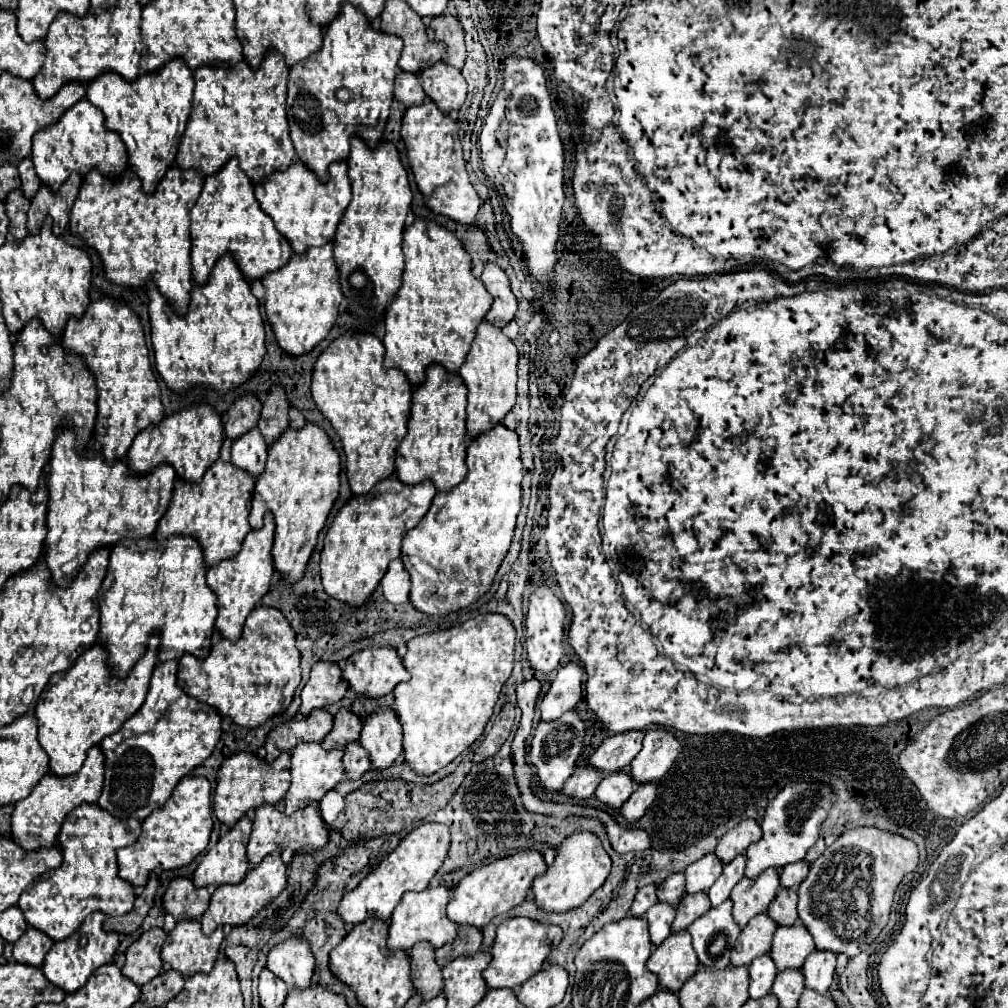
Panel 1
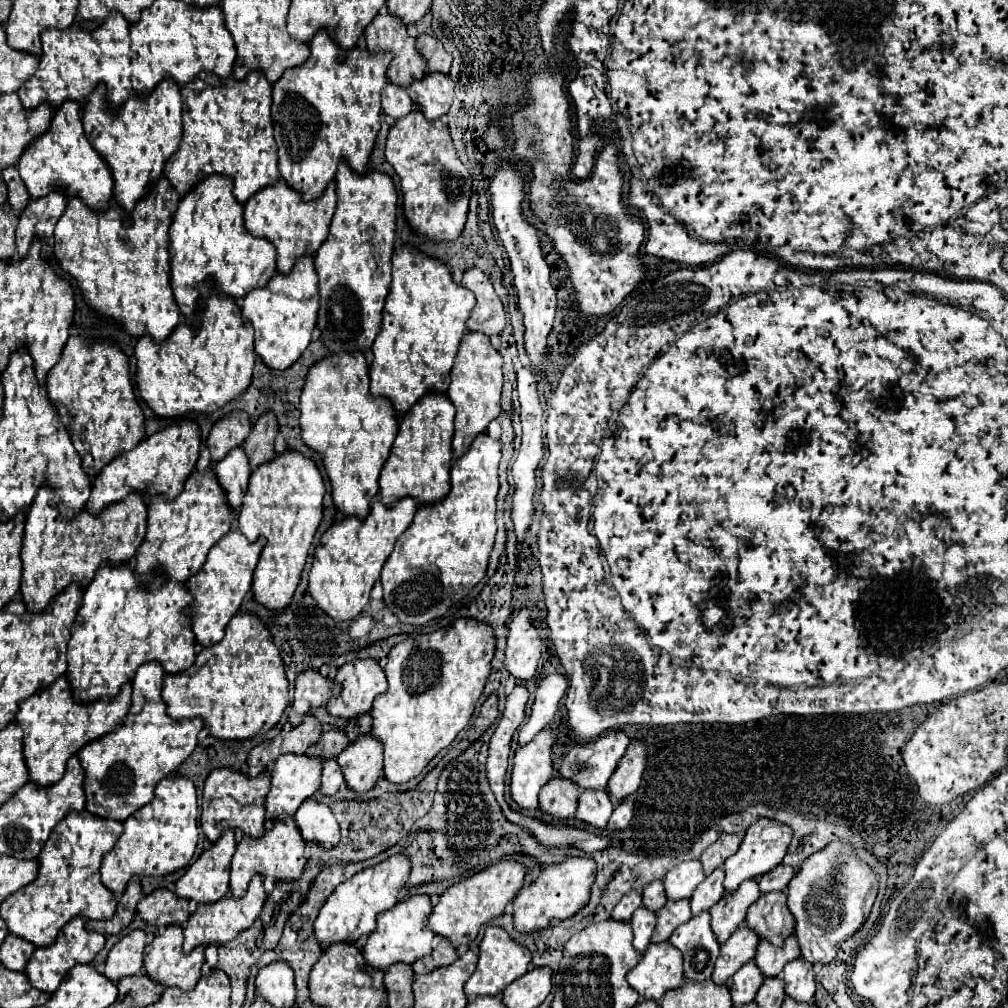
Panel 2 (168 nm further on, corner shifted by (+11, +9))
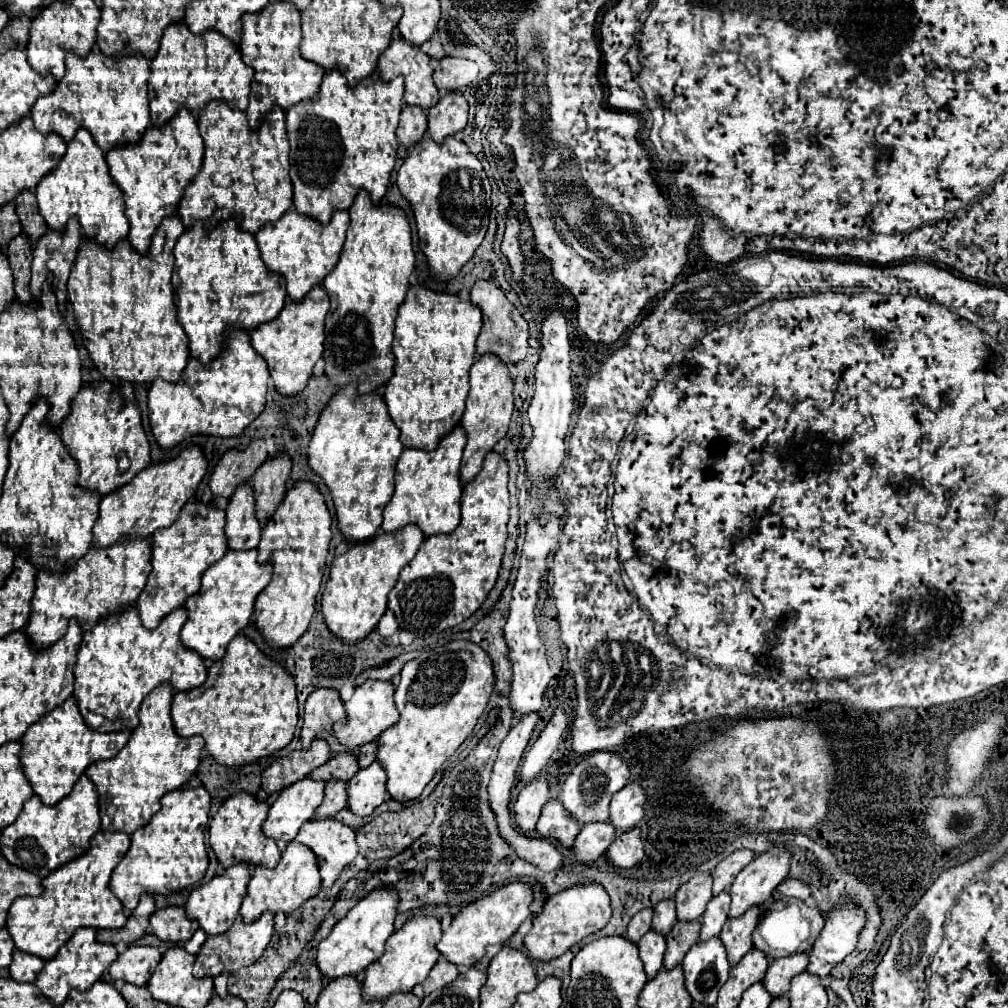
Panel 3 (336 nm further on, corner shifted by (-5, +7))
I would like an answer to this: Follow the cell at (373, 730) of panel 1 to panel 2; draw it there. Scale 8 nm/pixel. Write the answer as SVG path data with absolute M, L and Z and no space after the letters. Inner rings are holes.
M360 736L350 744L336 762L342 768L346 786L354 792L368 792L376 786L376 780L382 772L382 748L374 736Z

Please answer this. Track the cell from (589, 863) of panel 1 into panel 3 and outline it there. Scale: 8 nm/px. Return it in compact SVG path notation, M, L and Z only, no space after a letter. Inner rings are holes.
M596 882L574 884L562 892L552 894L552 898L546 900L542 912L536 914L532 920L532 930L524 938L524 946L532 958L538 958L538 960L558 958L570 946L578 944L584 936L604 928L610 920L610 914L612 914L610 898L608 898L608 892L604 890L604 886L600 886Z

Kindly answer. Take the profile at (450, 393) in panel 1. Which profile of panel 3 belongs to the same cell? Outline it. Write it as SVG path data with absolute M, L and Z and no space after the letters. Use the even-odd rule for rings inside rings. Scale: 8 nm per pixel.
M458 424L448 436L442 436L434 450L406 448L402 452L396 466L396 490L384 510L382 528L386 532L394 532L406 524L418 524L424 534L448 534L458 526L462 498L460 464L464 442L466 434Z

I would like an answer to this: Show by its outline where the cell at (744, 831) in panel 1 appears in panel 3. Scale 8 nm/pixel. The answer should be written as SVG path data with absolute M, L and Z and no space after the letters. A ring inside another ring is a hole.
M736 850L732 852L730 856L726 856L712 872L712 878L714 878L714 894L720 894L722 890L728 890L730 884L734 882L736 874L748 864L752 862L756 854L752 850Z

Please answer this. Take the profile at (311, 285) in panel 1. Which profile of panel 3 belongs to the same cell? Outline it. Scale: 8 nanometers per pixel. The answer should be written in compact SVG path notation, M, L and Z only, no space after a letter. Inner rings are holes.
M318 284L300 302L288 300L272 322L260 324L252 330L252 346L266 358L272 382L280 394L292 396L304 390L304 386L308 384L312 368L324 352L324 320L328 310L330 302L326 290Z

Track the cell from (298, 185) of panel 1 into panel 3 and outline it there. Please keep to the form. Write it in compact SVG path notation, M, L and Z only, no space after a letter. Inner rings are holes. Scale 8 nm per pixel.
M290 208L276 224L270 222L260 228L260 232L256 232L256 242L262 252L264 264L286 278L286 290L292 300L302 300L308 290L316 284L322 284L326 274L336 266L348 224L348 210L336 210L328 224L320 224L320 220L300 214L296 208Z

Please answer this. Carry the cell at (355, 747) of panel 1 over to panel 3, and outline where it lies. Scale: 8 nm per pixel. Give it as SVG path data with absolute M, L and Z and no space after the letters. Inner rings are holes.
M326 782L326 796L324 796L324 802L318 806L316 814L334 816L346 806L346 802L348 802L348 784L346 782Z

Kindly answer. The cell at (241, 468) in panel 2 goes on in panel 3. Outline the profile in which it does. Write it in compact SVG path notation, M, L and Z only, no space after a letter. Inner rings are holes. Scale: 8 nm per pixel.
M250 482L236 488L226 508L226 534L228 548L232 550L250 550L260 542L260 522L256 518L256 498L252 494Z

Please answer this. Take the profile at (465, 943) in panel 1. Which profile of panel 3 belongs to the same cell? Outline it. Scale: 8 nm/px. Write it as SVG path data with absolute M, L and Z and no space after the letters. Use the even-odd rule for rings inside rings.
M440 958L436 962L436 966L432 968L432 972L428 974L428 978L420 984L420 986L414 986L412 992L420 998L424 998L428 992L432 990L438 990L440 986L446 986L448 982L452 982L456 976L460 974L460 968L458 966L452 966L446 958Z

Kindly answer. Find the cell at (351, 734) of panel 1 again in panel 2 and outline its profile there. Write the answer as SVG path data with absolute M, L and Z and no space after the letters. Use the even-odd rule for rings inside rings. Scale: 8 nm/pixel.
M332 730L332 732L324 732L320 736L318 744L308 748L306 756L314 756L314 758L320 758L320 760L330 760L330 758L336 758L346 746L348 746L346 734L342 730Z

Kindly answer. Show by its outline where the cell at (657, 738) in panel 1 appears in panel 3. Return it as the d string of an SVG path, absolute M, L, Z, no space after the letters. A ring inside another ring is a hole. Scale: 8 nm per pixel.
M628 782L622 790L612 796L610 802L610 822L616 828L616 834L622 834L636 826L644 816L646 790L640 782Z

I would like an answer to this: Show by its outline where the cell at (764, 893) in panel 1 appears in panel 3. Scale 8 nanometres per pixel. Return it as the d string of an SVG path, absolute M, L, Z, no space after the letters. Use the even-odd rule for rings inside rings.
M752 906L752 910L744 912L740 918L728 918L722 932L720 940L726 946L728 960L730 964L738 964L740 958L752 948L752 932L756 928L756 922L760 920L760 906Z

